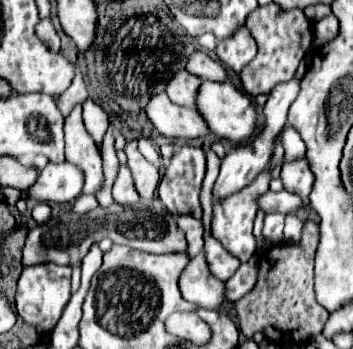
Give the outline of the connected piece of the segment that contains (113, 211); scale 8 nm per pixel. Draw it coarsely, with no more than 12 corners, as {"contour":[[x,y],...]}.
{"contour":[[152,206],[94,208],[36,224],[22,264],[80,266],[92,244],[184,252],[176,218]]}

